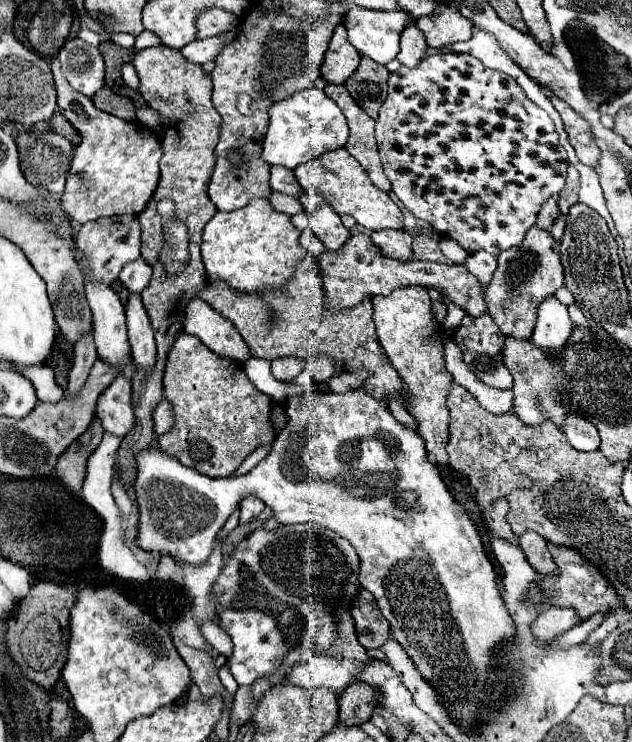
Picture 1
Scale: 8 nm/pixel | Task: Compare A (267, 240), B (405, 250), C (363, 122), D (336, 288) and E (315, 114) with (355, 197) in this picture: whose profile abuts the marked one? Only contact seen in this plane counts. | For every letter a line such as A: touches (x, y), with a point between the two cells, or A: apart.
A: apart
B: touches (386, 228)
C: touches (364, 169)
D: touches (363, 229)
E: touches (318, 156)

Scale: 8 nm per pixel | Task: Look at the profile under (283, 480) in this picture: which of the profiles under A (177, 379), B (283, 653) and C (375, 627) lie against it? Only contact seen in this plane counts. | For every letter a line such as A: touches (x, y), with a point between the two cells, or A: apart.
A: touches (190, 466)
B: touches (337, 534)
C: touches (377, 607)

